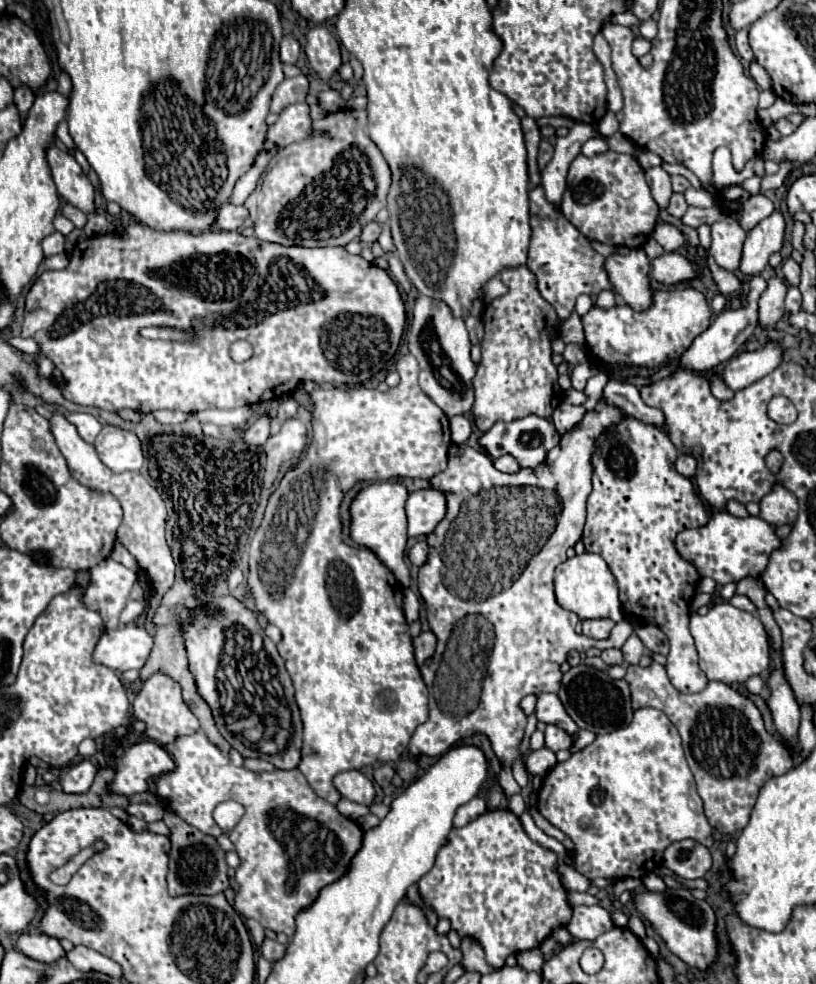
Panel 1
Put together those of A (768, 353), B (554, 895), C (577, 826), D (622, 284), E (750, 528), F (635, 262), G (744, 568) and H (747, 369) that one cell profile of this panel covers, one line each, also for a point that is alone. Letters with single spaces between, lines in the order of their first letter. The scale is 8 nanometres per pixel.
A H
B
C
D F
E G

